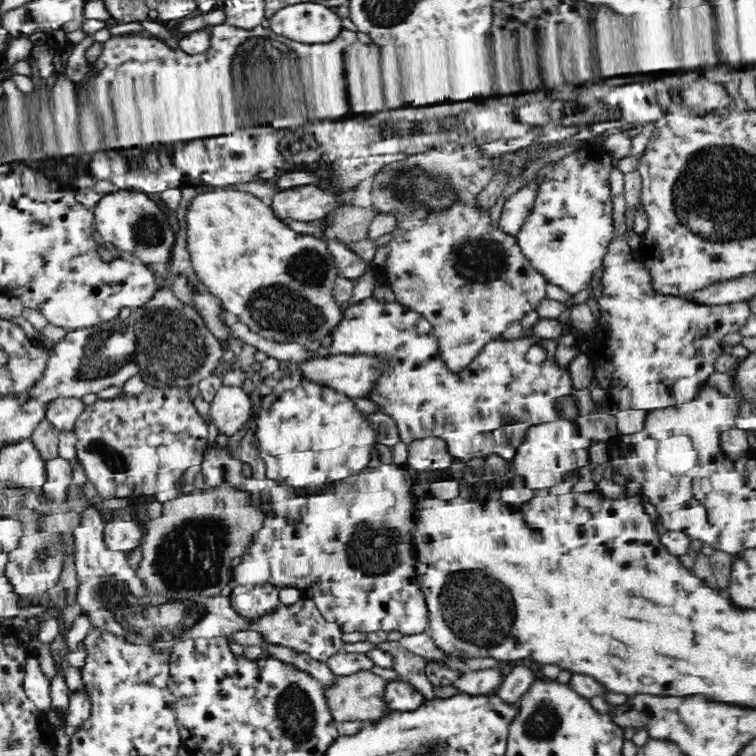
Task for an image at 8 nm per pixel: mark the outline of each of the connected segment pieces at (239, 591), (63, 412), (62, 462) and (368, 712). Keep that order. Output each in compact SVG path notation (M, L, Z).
M270 582L236 587L229 596L232 607L238 609L240 615L260 617L274 610L280 603L280 588Z
M58 396L58 398L50 398L44 400L44 414L45 417L52 423L59 431L73 430L74 422L85 404L79 398L66 398L65 396Z
M56 456L47 461L47 481L43 486L46 497L53 502L66 500L68 486L73 483L73 468L71 459Z
M363 670L350 676L341 676L337 678L335 689L328 689L327 697L332 715L336 718L338 724L344 722L364 721L367 724L377 723L392 714L394 710L390 709L387 701L387 688L389 681L382 679L382 676L375 674L370 670Z

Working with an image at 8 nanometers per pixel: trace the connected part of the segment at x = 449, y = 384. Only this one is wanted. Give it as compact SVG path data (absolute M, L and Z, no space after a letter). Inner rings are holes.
M367 298L352 305L339 323L332 328L332 343L330 346L318 346L316 350L309 350L308 345L298 342L276 342L268 340L239 320L239 317L224 308L221 309L221 324L228 329L228 338L240 340L261 350L277 361L289 358L292 363L302 364L316 357L339 354L354 354L354 352L377 352L391 358L391 367L386 378L380 382L371 394L371 400L381 407L384 413L395 419L401 441L409 445L411 442L422 440L427 436L441 438L447 442L450 454L462 461L470 460L474 456L488 456L490 452L500 452L506 458L512 458L514 452L522 444L523 436L528 427L549 423L552 419L565 416L563 400L572 401L572 416L586 416L592 413L594 401L588 389L574 389L569 371L558 369L554 364L555 340L544 340L534 336L532 338L520 337L513 341L504 338L489 342L478 356L462 370L450 370L439 351L432 326L420 314L404 308L396 303L378 303ZM530 346L540 346L546 352L546 359L541 364L532 364L526 360L526 352ZM492 431L502 432L506 444L492 444Z

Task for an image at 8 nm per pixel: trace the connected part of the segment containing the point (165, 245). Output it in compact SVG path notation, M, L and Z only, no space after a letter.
M118 190L108 193L95 205L94 227L107 246L112 249L132 252L140 262L165 266L174 245L174 227L167 213L159 207L147 193L140 191Z

